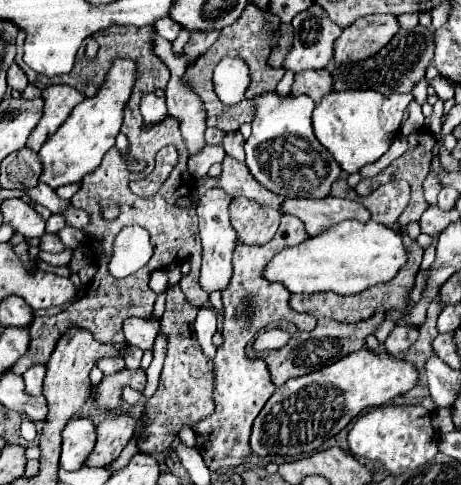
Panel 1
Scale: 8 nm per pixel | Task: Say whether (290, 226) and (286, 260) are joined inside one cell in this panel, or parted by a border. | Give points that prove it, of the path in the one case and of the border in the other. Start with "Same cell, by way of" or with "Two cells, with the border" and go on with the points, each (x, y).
Two cells, with the border (263, 275), (263, 269), (266, 269), (268, 262), (278, 252), (287, 247), (299, 246), (303, 241), (311, 237)

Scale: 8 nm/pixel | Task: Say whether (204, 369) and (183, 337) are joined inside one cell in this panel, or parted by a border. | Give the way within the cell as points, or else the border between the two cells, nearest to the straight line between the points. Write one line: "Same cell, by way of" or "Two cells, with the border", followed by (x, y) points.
Same cell, by way of (193, 351)

